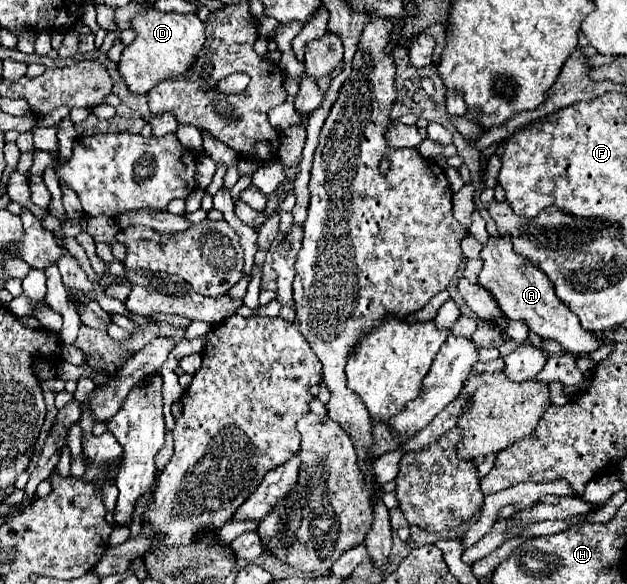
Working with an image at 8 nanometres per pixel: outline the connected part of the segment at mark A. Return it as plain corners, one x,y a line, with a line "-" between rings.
490,237
490,241
482,247
482,261
484,267
480,271
478,283
484,289
488,289
488,293
494,297
506,319
526,323
532,333
540,335
542,339
556,341
564,351
576,357
590,357
592,351
604,345
604,341
598,339
598,335
592,335
586,329
582,329
578,317
570,313
570,309
556,297
548,277
534,263
512,251
510,237

